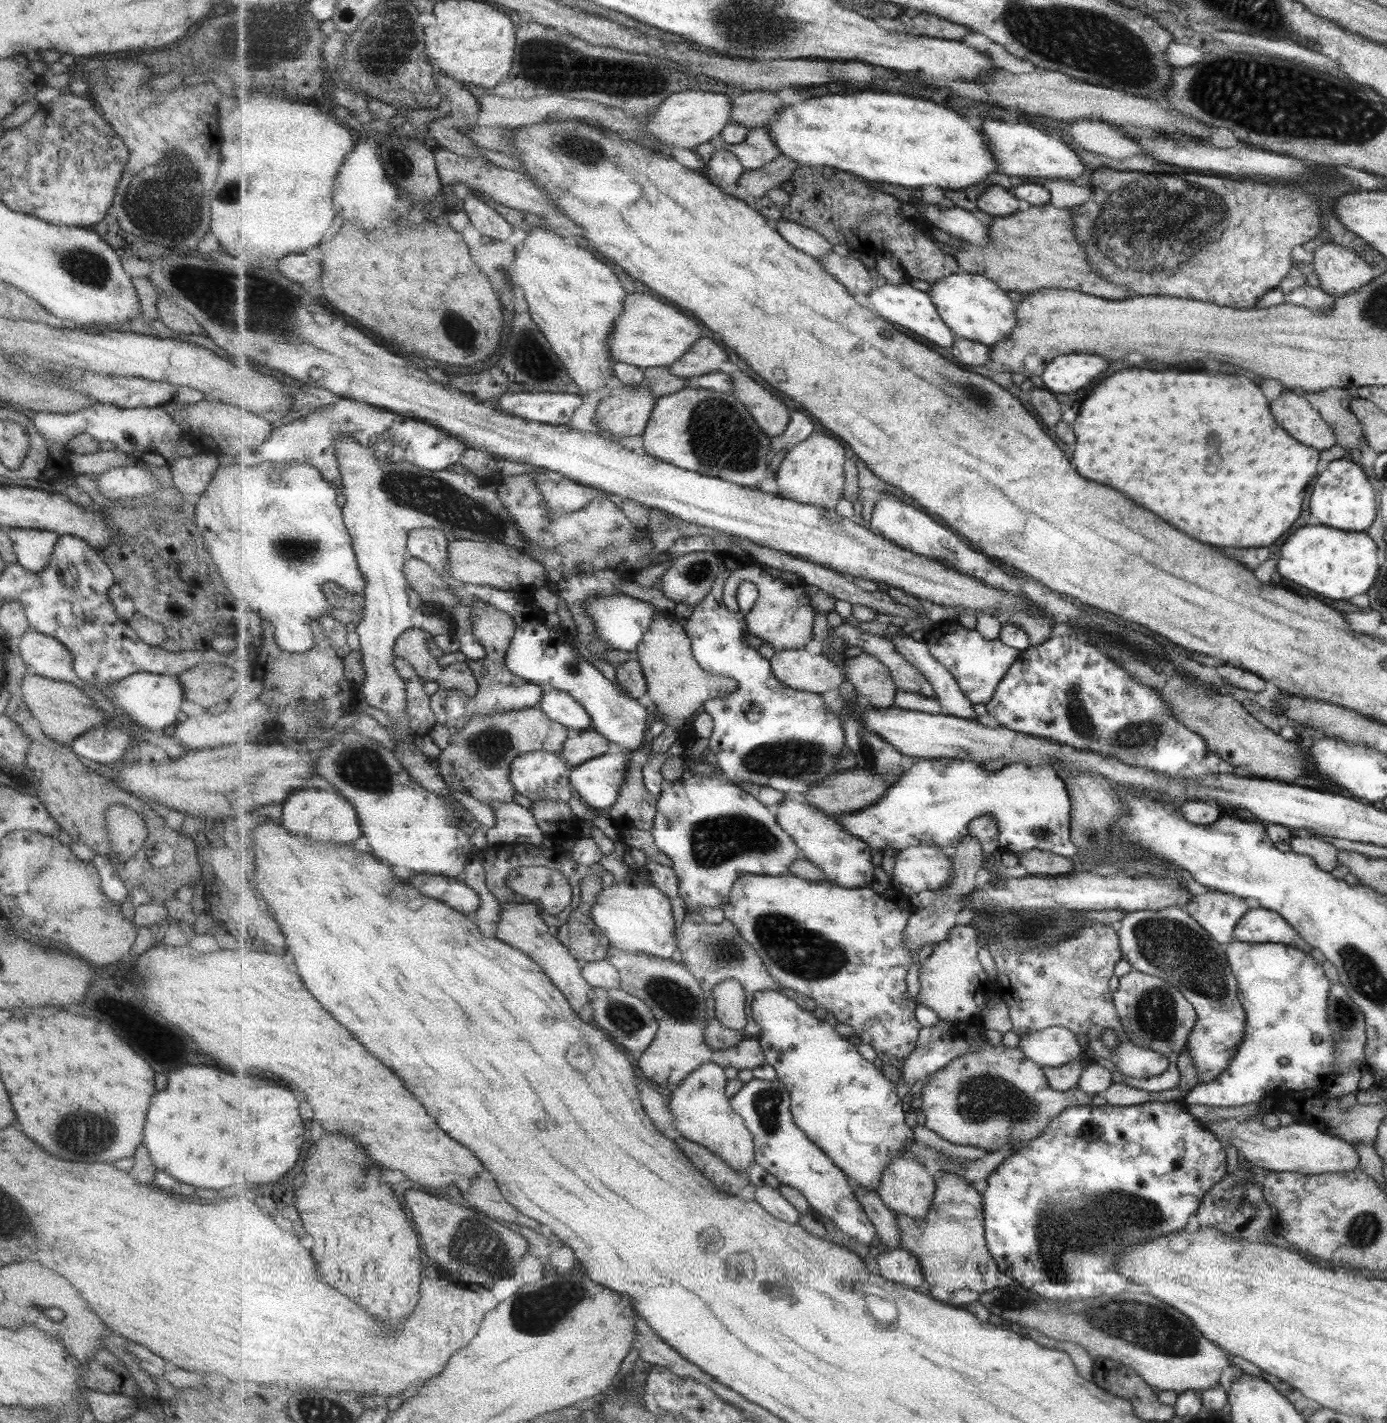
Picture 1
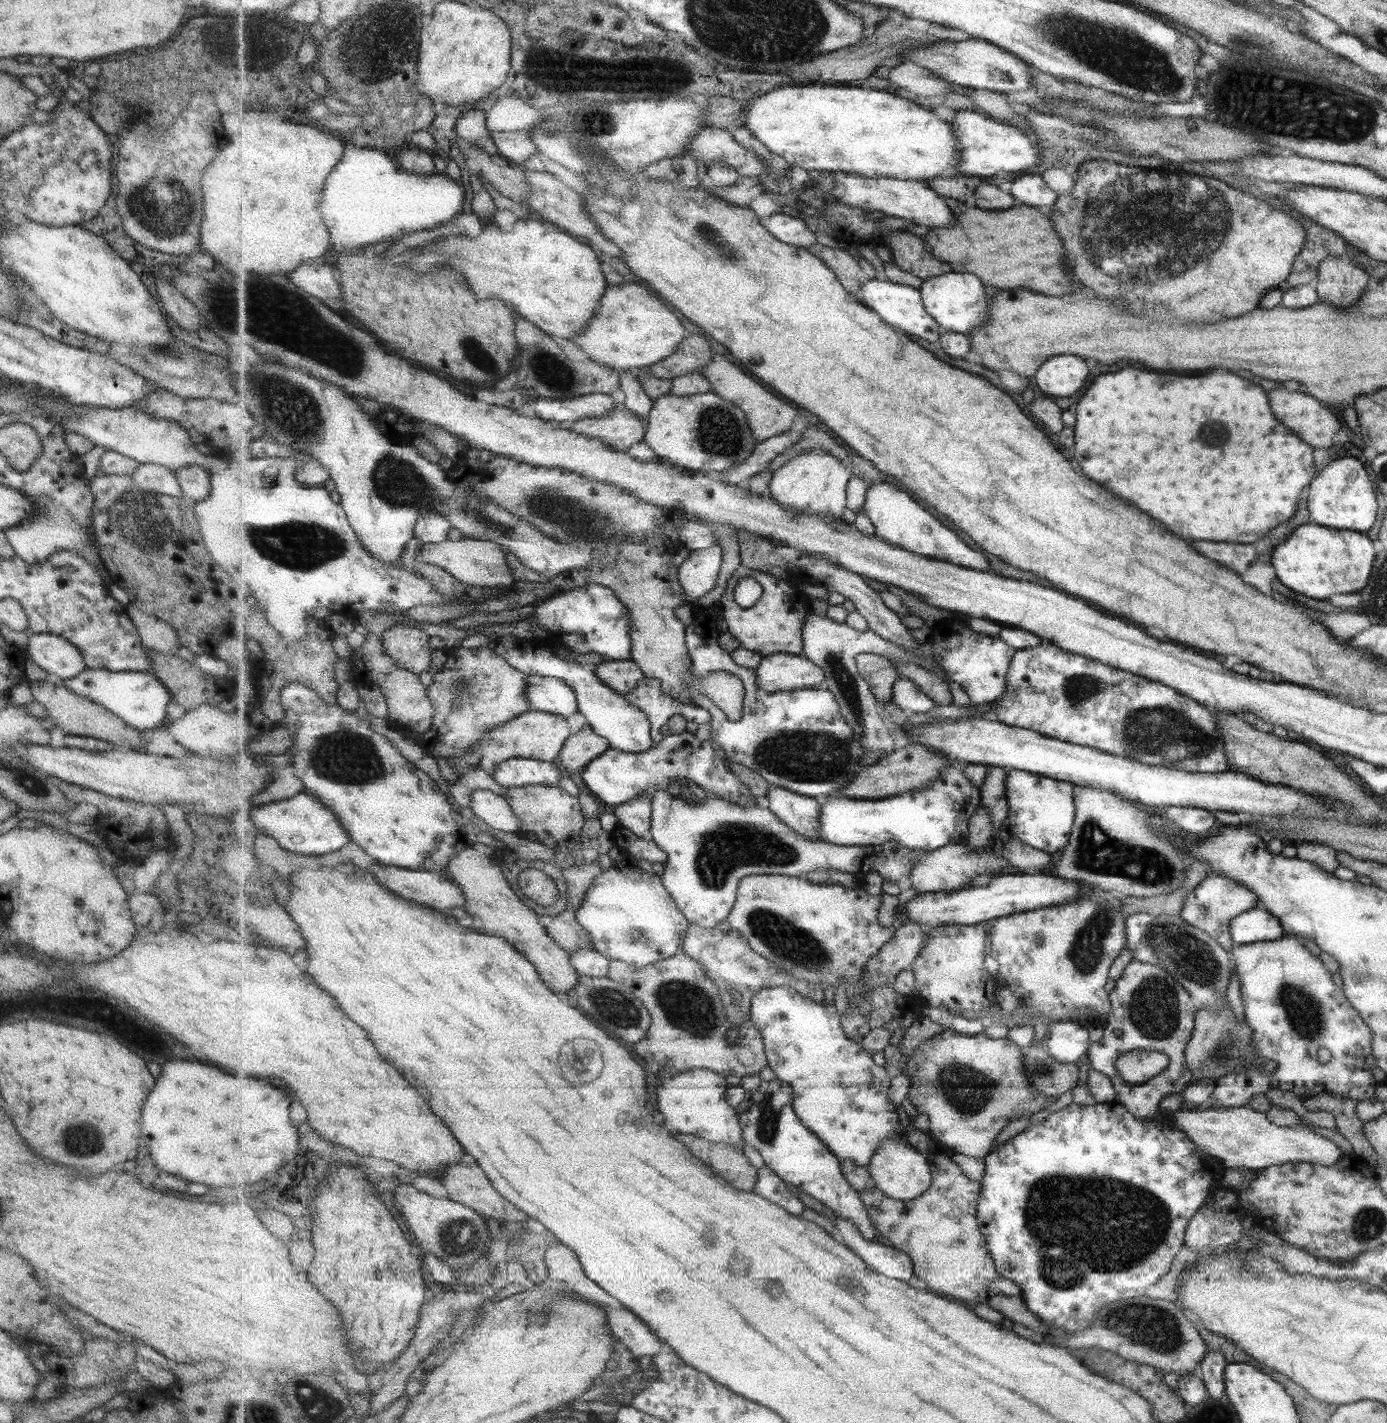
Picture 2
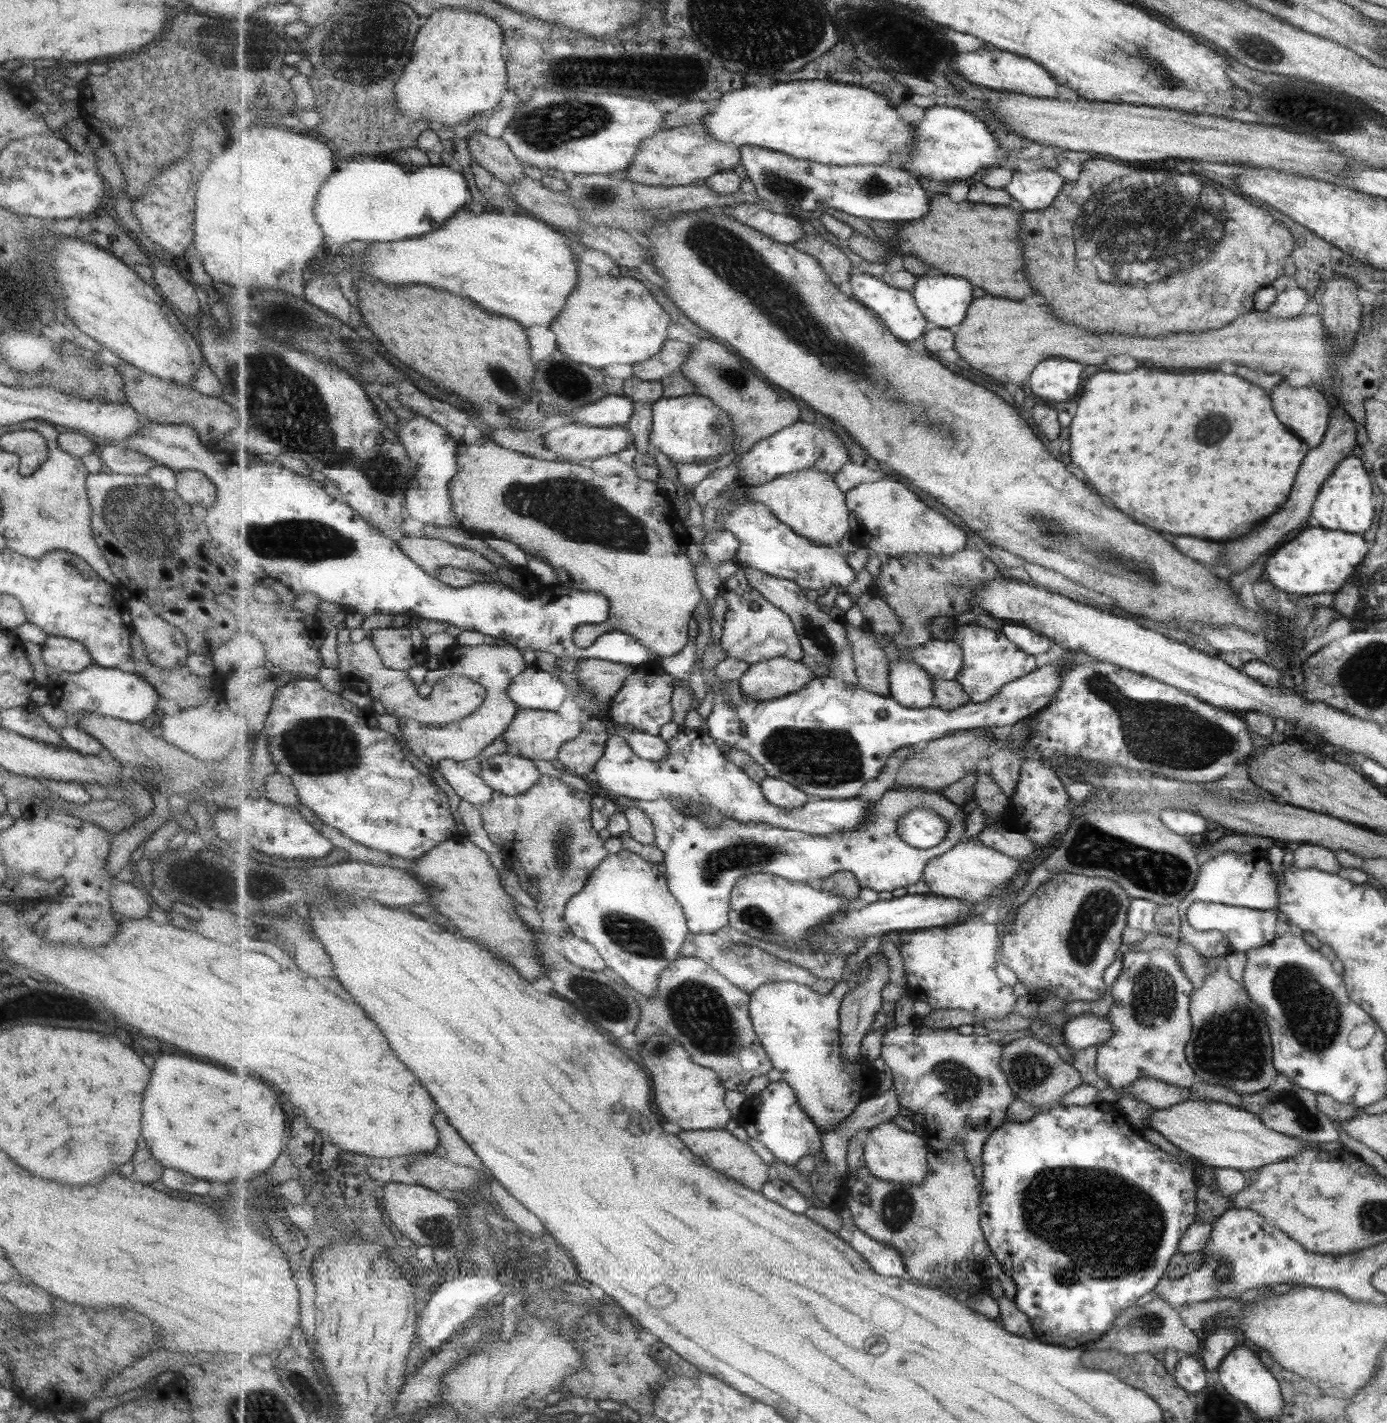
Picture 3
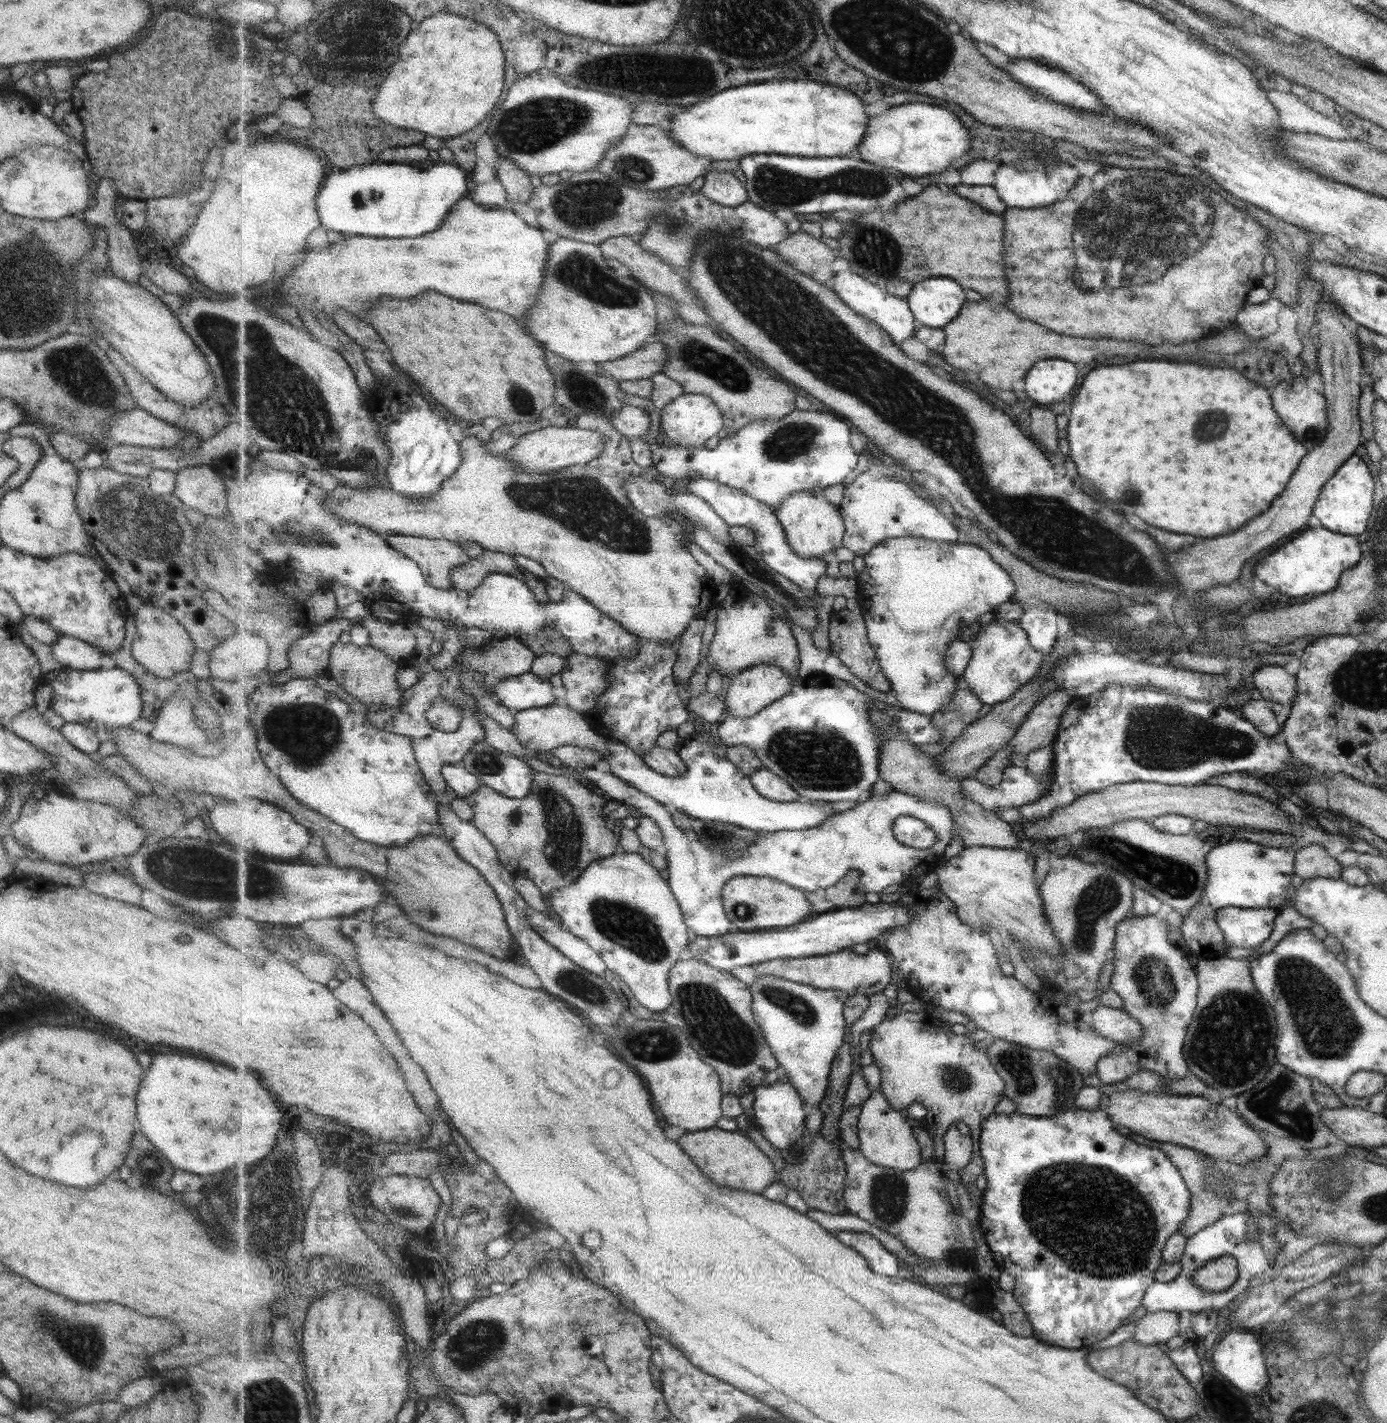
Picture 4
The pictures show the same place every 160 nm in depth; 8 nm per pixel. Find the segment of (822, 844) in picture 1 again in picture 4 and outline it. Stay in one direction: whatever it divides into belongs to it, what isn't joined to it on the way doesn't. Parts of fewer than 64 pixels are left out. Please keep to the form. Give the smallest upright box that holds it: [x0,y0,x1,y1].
[751,766,801,802]

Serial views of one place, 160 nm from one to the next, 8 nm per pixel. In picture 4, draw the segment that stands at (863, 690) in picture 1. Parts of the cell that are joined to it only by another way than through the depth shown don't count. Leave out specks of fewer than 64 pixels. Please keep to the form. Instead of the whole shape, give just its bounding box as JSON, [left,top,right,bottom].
[827,608,892,692]

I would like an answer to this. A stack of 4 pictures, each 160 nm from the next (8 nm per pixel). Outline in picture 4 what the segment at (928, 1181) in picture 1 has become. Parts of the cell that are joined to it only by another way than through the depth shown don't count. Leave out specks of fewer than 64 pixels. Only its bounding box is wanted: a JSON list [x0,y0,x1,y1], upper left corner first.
[859,1086,924,1171]

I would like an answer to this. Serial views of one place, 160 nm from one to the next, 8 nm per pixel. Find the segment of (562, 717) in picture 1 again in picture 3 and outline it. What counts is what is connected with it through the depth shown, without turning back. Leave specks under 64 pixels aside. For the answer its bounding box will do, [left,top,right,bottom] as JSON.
[508,667,567,711]

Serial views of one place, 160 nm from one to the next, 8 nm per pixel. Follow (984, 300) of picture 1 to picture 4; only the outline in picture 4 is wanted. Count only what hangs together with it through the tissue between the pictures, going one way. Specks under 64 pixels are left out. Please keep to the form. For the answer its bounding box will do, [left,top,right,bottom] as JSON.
[907,277,968,327]

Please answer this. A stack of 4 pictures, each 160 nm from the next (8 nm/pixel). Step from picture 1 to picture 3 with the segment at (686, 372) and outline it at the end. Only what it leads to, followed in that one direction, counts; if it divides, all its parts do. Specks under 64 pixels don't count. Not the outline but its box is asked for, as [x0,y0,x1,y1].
[632,339,691,381]

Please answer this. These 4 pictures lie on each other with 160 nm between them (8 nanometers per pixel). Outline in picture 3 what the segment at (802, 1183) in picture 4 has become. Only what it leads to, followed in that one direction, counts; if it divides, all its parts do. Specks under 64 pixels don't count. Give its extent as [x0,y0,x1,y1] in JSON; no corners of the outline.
[809,1088,901,1213]

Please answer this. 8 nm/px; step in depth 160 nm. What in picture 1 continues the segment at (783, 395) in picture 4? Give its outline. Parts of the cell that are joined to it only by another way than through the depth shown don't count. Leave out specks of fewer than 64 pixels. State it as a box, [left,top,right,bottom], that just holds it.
[729,372,791,438]

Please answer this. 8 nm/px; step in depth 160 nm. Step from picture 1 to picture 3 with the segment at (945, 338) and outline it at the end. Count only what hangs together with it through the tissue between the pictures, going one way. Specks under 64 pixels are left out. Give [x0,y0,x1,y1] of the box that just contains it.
[849,272,928,342]

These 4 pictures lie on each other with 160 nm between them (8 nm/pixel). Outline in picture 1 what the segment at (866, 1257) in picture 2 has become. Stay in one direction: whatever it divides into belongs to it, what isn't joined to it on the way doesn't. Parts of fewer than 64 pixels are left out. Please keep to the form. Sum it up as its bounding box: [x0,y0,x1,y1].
[877,1249,925,1288]

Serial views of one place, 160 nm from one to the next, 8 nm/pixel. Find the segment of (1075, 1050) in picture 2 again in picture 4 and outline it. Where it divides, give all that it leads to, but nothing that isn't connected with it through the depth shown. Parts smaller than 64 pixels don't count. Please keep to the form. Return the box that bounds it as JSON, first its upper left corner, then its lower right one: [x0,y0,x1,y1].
[1091,1006,1142,1044]

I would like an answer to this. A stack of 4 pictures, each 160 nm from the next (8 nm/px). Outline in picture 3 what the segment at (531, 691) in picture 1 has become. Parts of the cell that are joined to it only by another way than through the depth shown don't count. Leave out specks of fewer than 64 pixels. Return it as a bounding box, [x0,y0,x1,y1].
[398,644,529,770]

